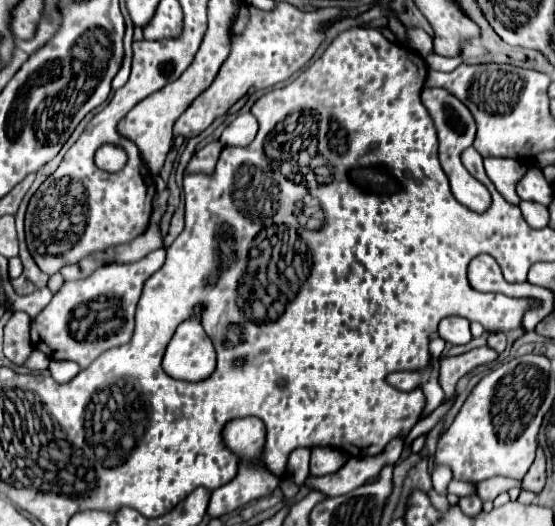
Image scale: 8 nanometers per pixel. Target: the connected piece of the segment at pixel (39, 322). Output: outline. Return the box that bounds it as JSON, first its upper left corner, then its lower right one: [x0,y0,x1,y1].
[31,249,165,369]

